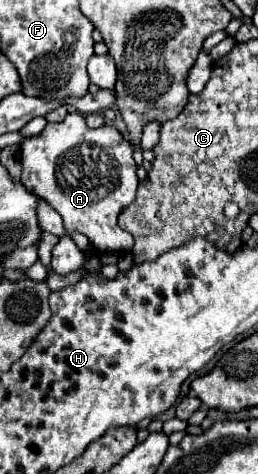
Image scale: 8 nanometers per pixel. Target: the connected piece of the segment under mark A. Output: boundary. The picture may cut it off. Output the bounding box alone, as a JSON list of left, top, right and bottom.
[21,112,137,252]

